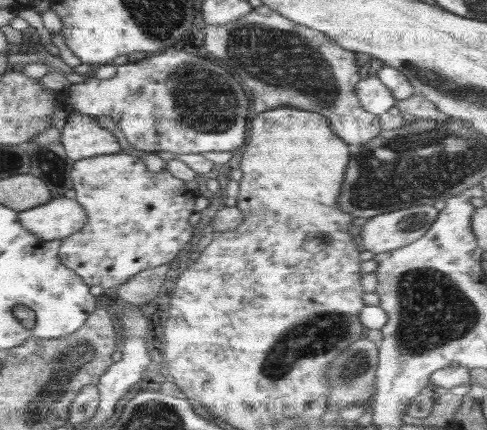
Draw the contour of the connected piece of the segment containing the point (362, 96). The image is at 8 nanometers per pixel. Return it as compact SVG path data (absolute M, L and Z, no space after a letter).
M377 75L367 76L355 85L355 95L360 106L373 115L381 115L393 107L396 101L392 92Z

